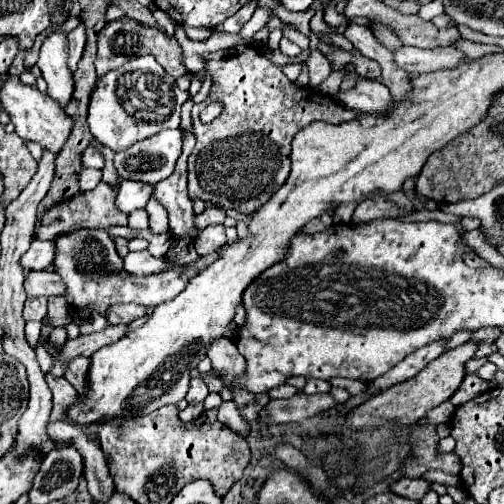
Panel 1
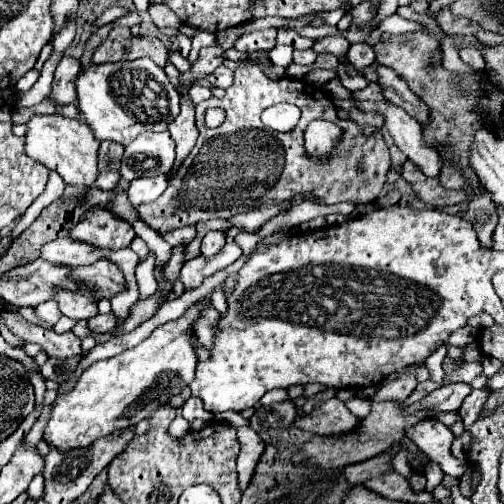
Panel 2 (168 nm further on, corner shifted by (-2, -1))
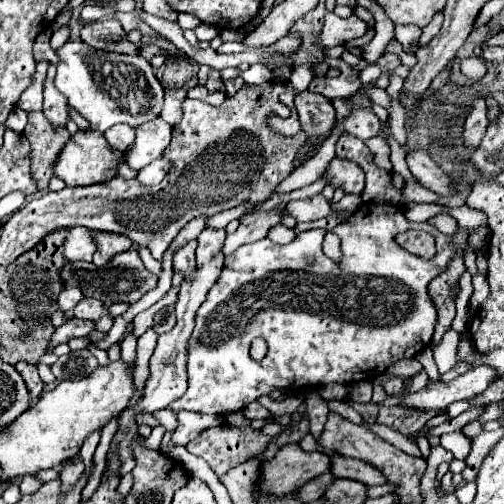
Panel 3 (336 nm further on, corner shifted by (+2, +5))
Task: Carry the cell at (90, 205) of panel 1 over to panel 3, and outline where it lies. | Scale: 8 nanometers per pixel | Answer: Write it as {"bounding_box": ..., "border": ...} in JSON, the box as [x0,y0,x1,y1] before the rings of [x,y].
{"bounding_box":[90,231,132,265],"border":[[[90,231],[94,233],[94,241],[96,241],[96,253],[94,253],[94,263],[96,265],[104,265],[106,261],[110,261],[112,255],[128,251],[132,247],[132,241],[120,233],[108,233],[108,231]]]}

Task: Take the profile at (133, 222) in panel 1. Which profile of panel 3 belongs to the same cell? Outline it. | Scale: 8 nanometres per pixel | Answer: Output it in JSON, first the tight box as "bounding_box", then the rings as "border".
{"bounding_box":[136,247,160,275],"border":[[[136,247],[136,251],[138,251],[140,259],[144,261],[144,267],[146,267],[152,275],[158,275],[158,273],[160,273],[160,261],[156,261],[156,259],[150,255],[150,251],[146,251],[144,247],[142,247],[142,249]]]}

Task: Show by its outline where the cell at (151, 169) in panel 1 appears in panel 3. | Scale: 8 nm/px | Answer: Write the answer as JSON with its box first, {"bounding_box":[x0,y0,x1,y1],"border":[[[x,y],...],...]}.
{"bounding_box":[126,117,172,171],"border":[[[160,117],[136,127],[136,139],[126,155],[128,167],[138,171],[148,163],[152,163],[154,159],[162,157],[164,149],[170,145],[170,135],[172,135],[172,127]]]}

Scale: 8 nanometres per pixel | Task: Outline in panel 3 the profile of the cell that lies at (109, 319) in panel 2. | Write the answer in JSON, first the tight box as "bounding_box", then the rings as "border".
{"bounding_box":[50,319,94,347],"border":[[[68,319],[64,325],[60,325],[50,341],[50,347],[58,343],[66,343],[72,337],[86,337],[94,329],[94,321],[88,319]]]}

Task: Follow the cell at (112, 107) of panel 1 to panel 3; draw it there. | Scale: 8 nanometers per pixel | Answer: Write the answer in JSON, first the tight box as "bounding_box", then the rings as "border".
{"bounding_box":[54,41,164,131],"border":[[[68,41],[58,51],[60,63],[54,85],[68,97],[68,103],[90,123],[94,131],[108,131],[112,125],[126,123],[138,127],[160,117],[164,105],[164,89],[142,55],[102,53],[90,49],[82,41]]]}

